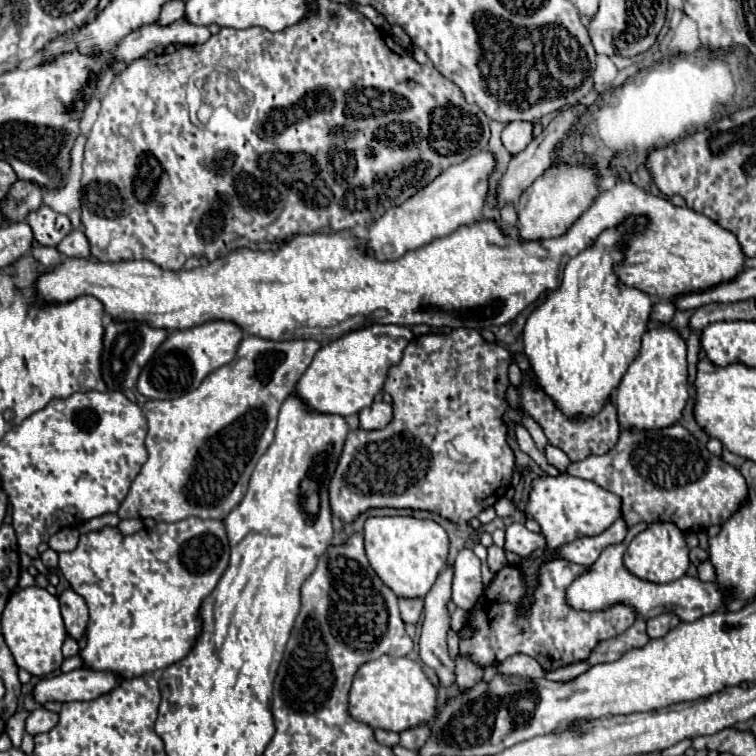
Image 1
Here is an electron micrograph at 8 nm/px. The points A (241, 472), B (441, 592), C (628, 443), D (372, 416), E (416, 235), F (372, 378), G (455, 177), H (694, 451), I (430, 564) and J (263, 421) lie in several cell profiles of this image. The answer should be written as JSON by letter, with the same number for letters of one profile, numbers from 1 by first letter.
{"A":1,"B":2,"C":3,"D":4,"E":5,"F":6,"G":5,"H":3,"I":7,"J":1}

